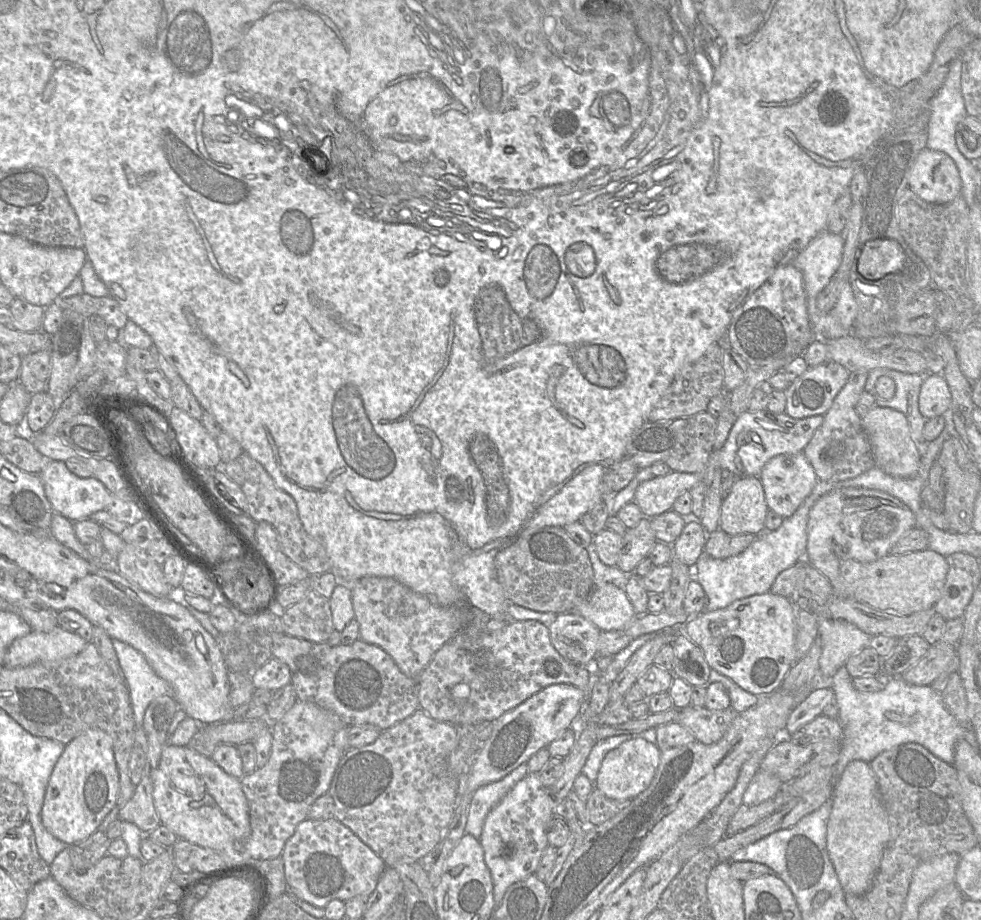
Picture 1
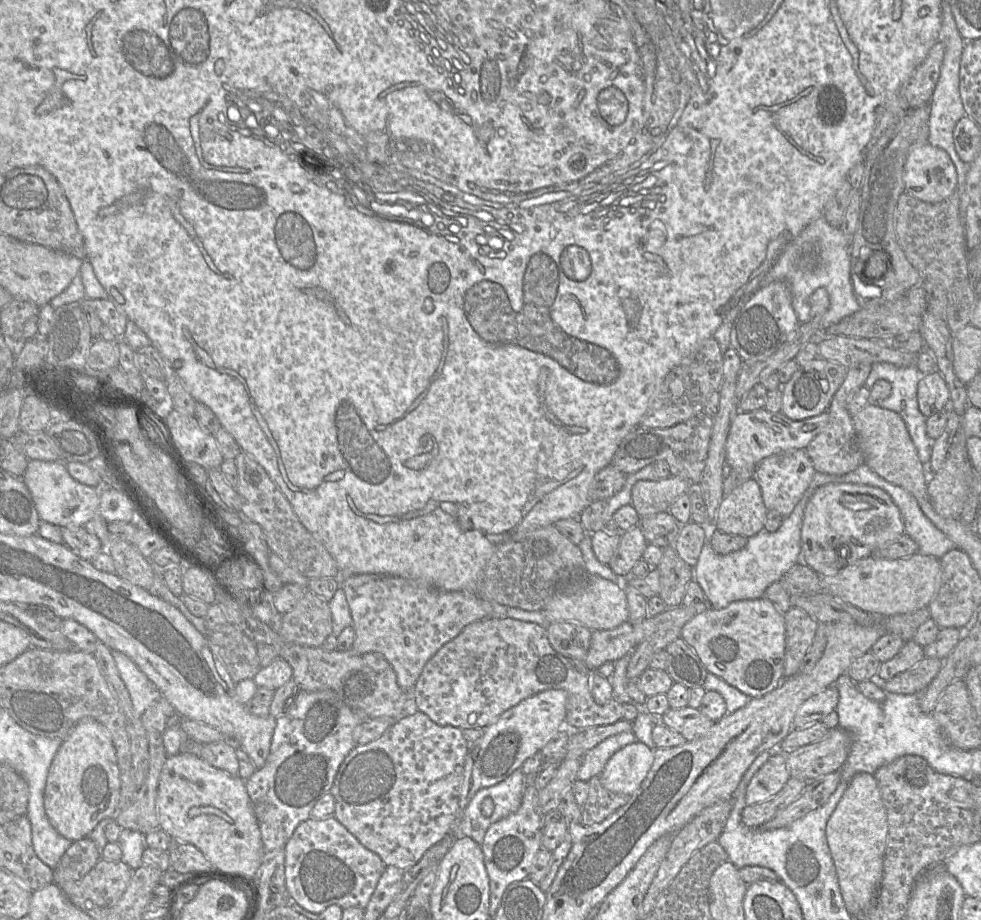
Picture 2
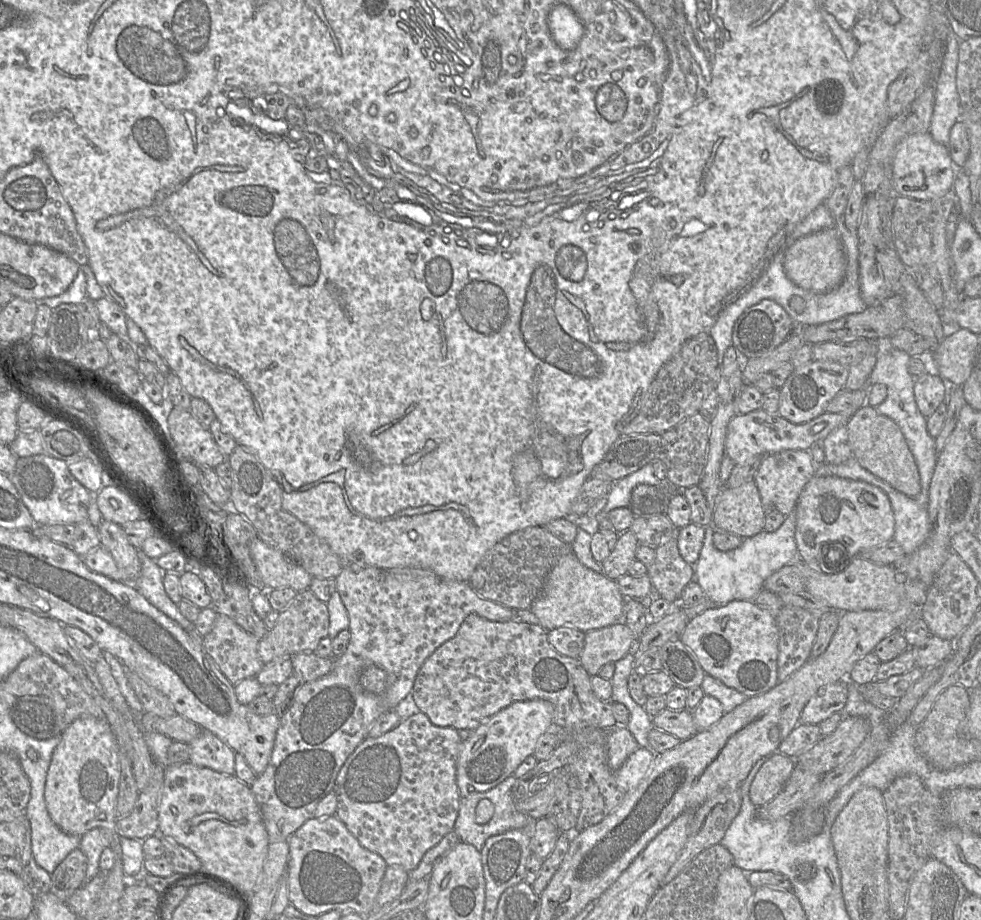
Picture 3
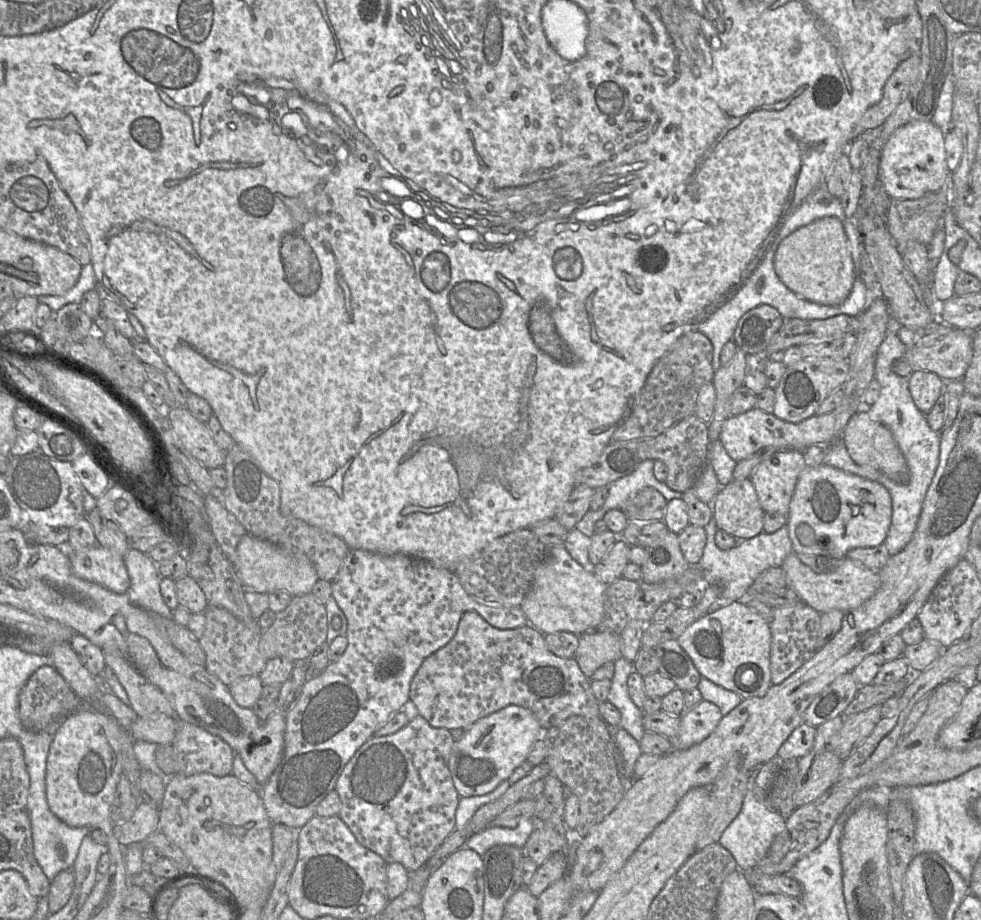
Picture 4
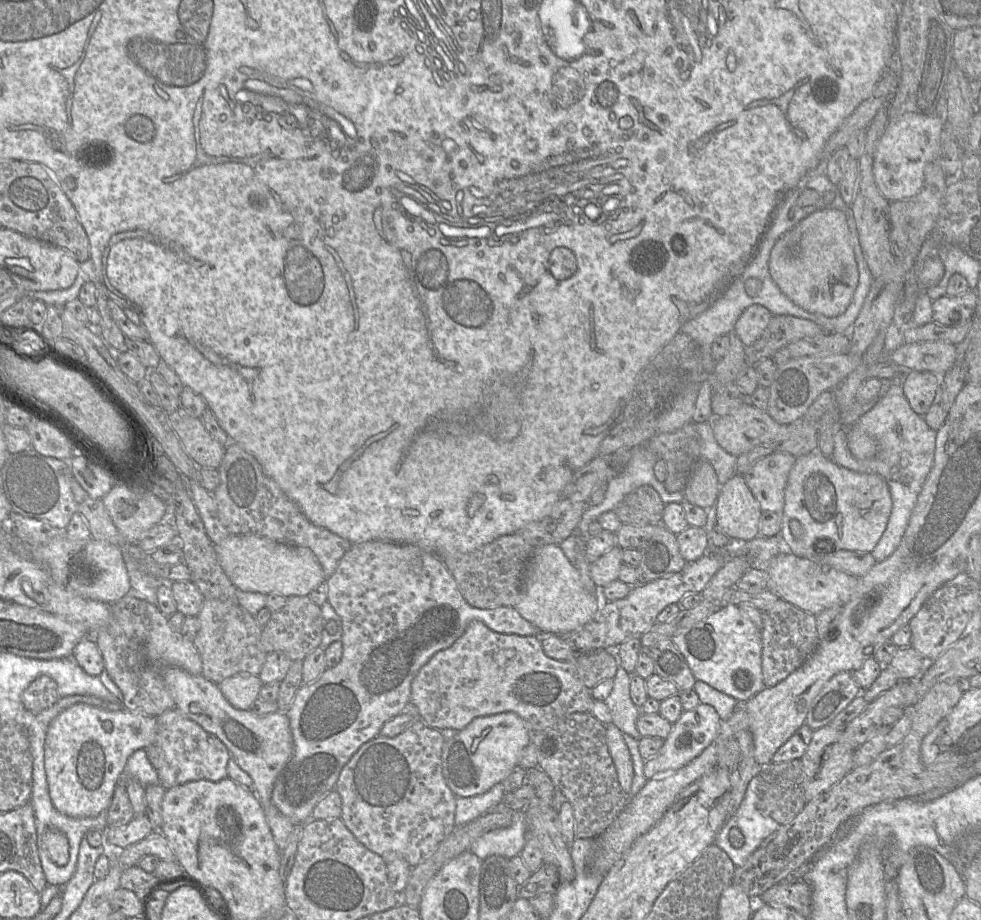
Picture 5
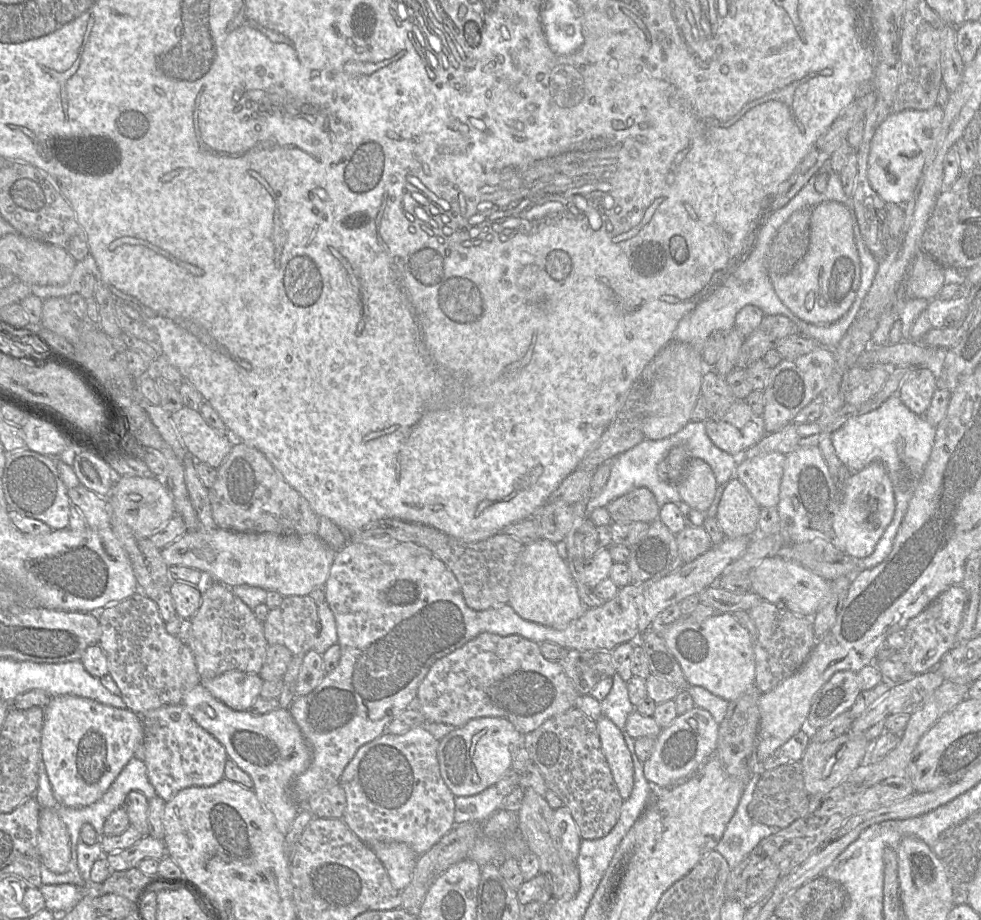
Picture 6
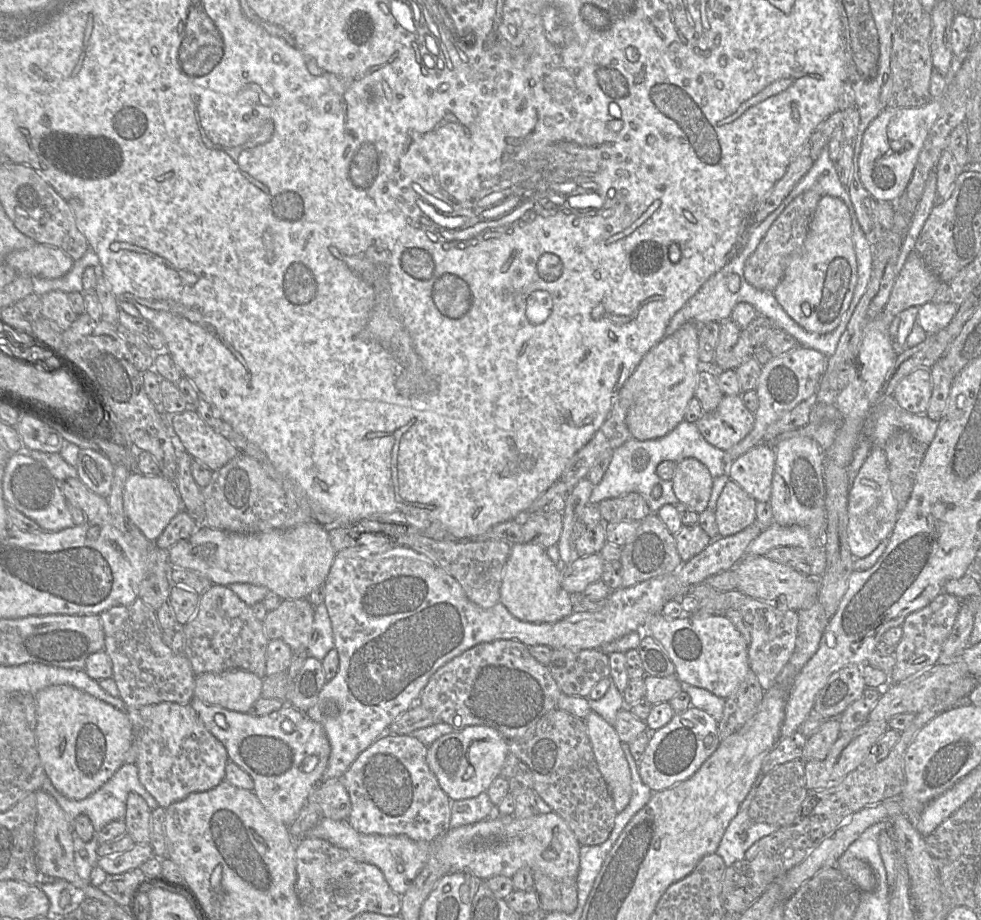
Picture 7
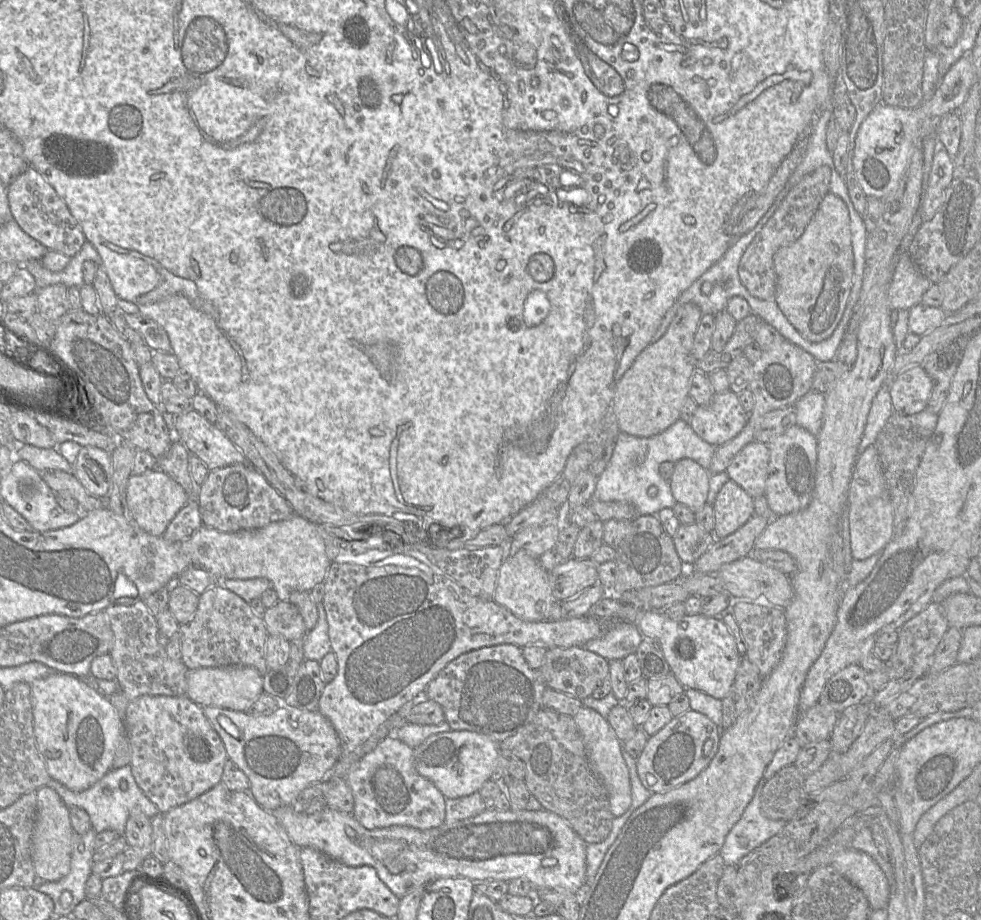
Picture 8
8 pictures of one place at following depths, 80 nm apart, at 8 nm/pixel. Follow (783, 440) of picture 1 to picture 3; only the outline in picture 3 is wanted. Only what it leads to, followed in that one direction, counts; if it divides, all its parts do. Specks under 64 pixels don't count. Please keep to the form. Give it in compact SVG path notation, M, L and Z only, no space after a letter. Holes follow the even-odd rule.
M763 409L747 414L736 414L729 422L725 439L725 453L735 464L744 464L759 455L768 455L785 450L807 450L818 441L822 441L836 428L847 425L850 417L842 413L823 412L818 417L802 424L794 424L776 413L767 413ZM825 423L825 428L814 433L814 425Z

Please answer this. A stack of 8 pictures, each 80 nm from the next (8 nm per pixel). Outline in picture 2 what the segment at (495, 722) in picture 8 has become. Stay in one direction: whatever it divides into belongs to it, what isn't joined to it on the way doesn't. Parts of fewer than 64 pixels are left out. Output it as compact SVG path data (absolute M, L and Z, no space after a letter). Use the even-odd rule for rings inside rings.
M485 618L483 620L472 622L464 627L464 629L455 638L444 644L430 658L430 660L424 666L413 689L411 690L411 694L415 699L418 710L425 713L433 722L440 726L454 726L464 730L472 728L486 728L495 722L503 712L517 705L522 700L542 691L561 689L567 694L565 717L566 724L578 729L584 729L591 726L614 724L623 719L623 707L618 701L611 699L608 703L602 706L595 703L592 696L592 677L596 672L597 671L590 670L583 661L567 658L556 652L549 643L547 629L538 624L511 618Z

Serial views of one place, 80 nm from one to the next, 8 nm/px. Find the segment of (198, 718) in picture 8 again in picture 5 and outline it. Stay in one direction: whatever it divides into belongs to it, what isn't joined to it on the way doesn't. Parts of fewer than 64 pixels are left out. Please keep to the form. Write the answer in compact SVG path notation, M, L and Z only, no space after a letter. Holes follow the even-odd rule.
M172 708L156 717L154 744L163 752L163 764L156 769L165 790L190 781L220 781L227 775L227 764L231 756L225 744L215 735L206 732L199 724L188 718L178 708Z

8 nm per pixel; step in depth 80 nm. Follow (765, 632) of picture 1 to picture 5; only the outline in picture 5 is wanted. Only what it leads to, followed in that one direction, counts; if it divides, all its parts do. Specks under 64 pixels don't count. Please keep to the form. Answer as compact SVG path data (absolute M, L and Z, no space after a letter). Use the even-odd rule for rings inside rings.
M728 604L726 607L720 607L703 621L677 631L671 640L685 657L697 681L705 682L738 702L746 702L765 688L761 631L749 618L741 614L738 605Z

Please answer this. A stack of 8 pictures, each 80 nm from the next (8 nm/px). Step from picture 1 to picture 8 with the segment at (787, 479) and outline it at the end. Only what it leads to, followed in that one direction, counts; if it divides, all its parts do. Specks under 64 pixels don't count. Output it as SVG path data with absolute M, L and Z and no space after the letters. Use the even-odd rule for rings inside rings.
M752 441L734 456L725 472L752 498L762 496L766 490L769 459L767 443Z

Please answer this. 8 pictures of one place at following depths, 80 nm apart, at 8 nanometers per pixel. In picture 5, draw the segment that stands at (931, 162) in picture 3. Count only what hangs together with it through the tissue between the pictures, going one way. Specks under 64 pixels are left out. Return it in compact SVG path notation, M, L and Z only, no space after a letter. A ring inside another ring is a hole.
M907 112L888 122L878 141L873 161L873 176L880 193L889 201L913 198L924 183L928 163L941 156L943 121L936 115Z

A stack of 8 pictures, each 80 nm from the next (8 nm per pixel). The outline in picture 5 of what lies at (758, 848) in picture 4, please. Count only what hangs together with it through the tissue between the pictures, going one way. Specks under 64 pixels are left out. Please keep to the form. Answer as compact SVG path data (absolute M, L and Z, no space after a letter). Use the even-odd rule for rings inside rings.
M759 775L751 779L738 810L727 819L714 842L729 856L736 867L743 866L763 840L781 826L757 809L758 787ZM732 828L738 828L744 836L744 844L741 848L734 848L729 842L729 833Z

